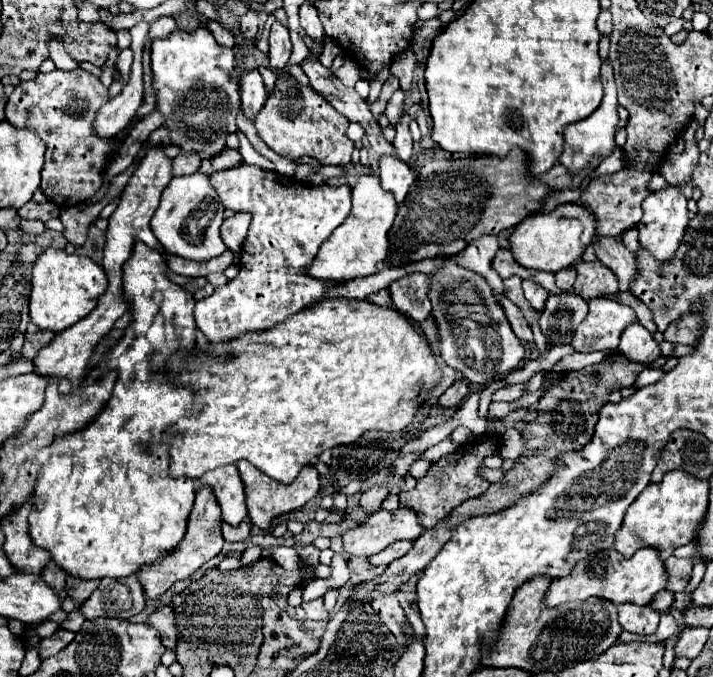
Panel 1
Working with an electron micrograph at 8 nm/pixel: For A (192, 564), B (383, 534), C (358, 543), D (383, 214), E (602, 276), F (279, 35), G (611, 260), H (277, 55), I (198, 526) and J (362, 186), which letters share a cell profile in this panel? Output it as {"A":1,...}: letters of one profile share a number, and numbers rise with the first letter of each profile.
{"A":1,"B":2,"C":2,"D":3,"E":4,"F":5,"G":6,"H":5,"I":1,"J":3}

